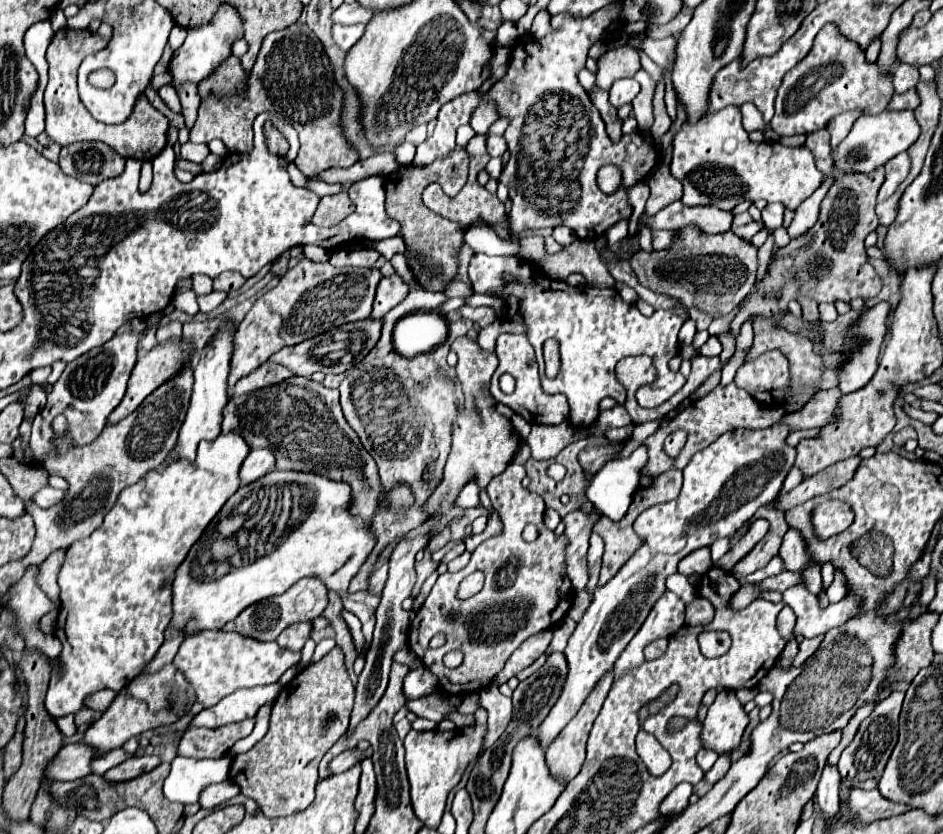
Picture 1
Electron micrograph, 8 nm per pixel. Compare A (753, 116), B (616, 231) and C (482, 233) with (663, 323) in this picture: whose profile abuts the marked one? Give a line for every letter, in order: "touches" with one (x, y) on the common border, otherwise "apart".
A: apart
B: apart
C: touches (499, 255)

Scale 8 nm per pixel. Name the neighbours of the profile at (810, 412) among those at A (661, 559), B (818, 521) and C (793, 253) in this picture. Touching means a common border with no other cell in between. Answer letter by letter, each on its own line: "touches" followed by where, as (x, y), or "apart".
A: touches (786, 424)
B: apart
C: touches (802, 405)

